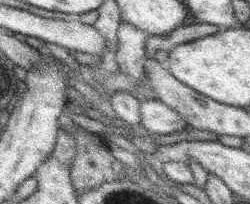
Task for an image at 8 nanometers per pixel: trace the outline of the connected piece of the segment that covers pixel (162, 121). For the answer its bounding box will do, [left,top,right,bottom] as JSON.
[138,99,186,135]

